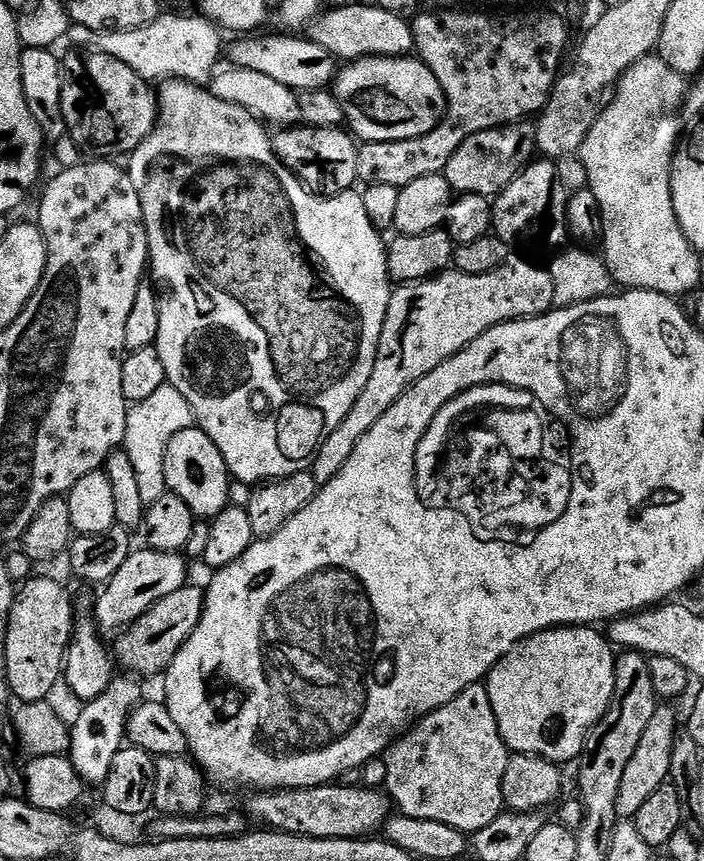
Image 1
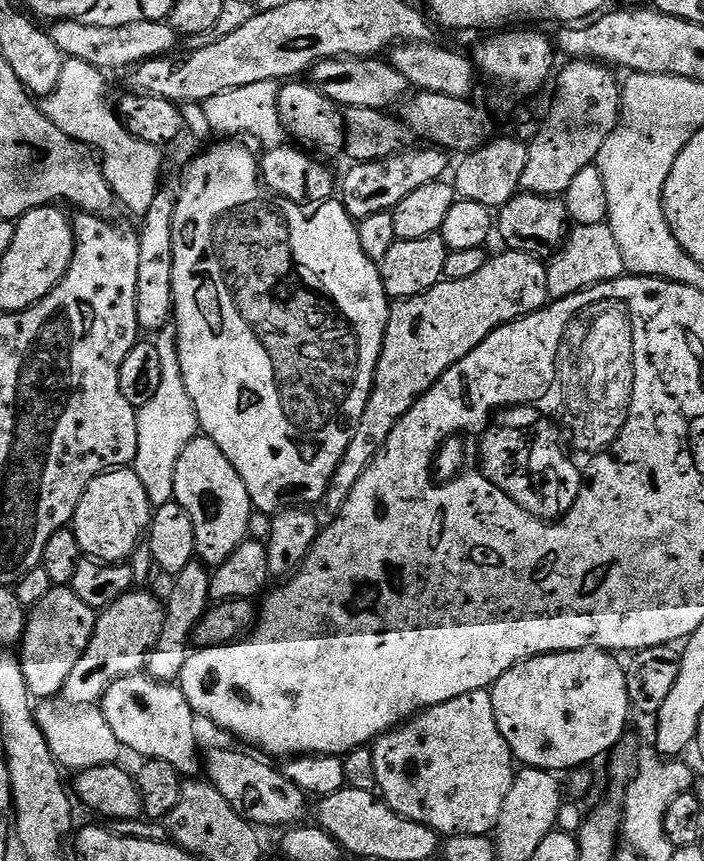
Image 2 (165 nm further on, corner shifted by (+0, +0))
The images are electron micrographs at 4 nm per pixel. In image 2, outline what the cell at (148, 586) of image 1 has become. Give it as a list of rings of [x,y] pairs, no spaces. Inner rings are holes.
[[[133,590],[118,598],[110,607],[103,609],[96,617],[94,634],[82,654],[78,658],[78,666],[70,670],[70,678],[66,678],[62,700],[65,704],[95,705],[104,692],[118,678],[135,676],[145,671],[148,653],[158,642],[162,634],[164,621],[164,604],[156,596],[148,592]]]

